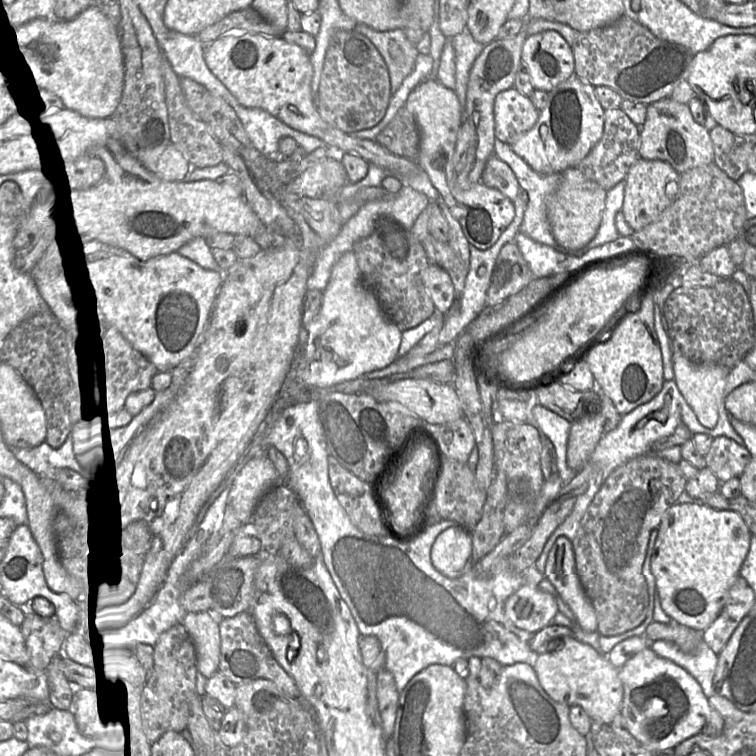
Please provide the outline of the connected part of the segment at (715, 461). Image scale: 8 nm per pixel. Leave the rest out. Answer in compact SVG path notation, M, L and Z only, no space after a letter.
M726 436L715 437L705 455L707 467L721 483L734 477L740 478L750 459L751 455L745 446Z

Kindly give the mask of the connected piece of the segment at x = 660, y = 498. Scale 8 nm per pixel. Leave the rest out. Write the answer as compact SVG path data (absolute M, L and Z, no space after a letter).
M655 454L634 457L616 468L604 481L581 519L577 534L571 541L575 554L576 572L590 599L597 617L597 632L615 636L639 626L647 616L649 596L642 573L650 534L659 527L663 513L686 493L687 478L678 463Z

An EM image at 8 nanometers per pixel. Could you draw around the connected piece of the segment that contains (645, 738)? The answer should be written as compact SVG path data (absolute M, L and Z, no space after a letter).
M650 647L636 653L618 671L623 686L621 723L628 732L650 750L673 749L682 741L700 733L708 723L711 734L719 736L724 720L713 709L697 680L674 662L660 657Z

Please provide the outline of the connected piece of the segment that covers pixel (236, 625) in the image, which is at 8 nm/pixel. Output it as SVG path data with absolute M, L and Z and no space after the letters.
M248 612L220 620L221 652L218 670L236 685L256 679L270 680L291 697L301 696L294 679L280 666L258 632L255 621Z

